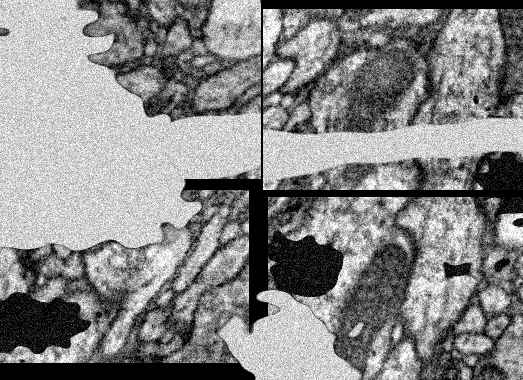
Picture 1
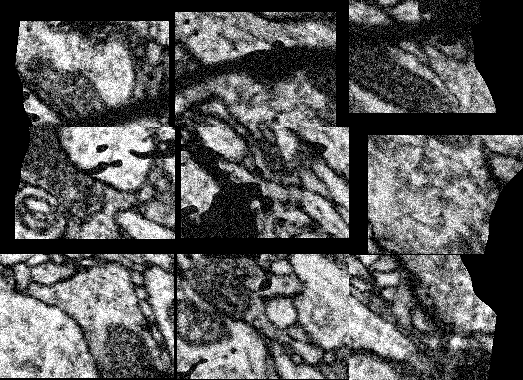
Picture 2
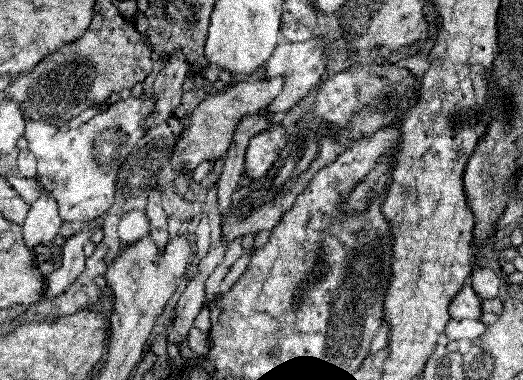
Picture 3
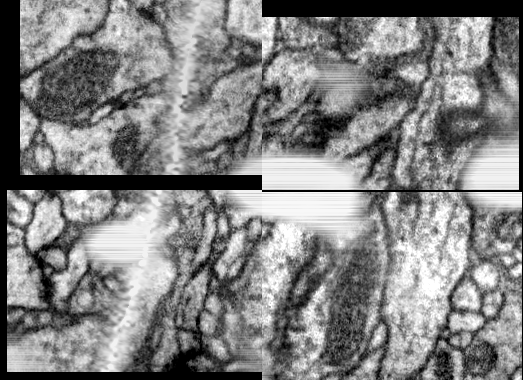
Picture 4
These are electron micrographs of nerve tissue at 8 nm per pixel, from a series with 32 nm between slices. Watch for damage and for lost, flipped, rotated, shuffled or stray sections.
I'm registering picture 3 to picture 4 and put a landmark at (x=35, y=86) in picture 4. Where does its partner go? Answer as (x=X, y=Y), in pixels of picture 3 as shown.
(x=18, y=92)

